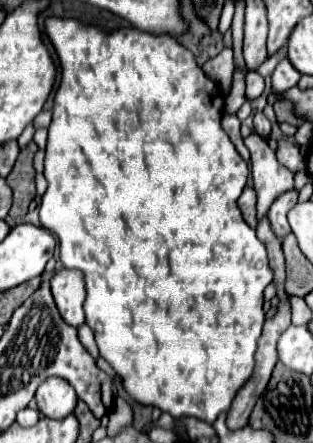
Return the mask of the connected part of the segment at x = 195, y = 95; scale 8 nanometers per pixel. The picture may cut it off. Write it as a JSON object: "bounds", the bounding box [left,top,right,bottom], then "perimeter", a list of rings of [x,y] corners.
{"bounds":[39,17,273,423],"perimeter":[[[49,17],[45,27],[59,55],[63,79],[55,95],[53,121],[49,125],[45,155],[45,179],[49,187],[39,207],[41,225],[57,235],[61,263],[69,269],[81,269],[85,273],[85,323],[95,335],[99,355],[115,369],[127,395],[143,407],[149,405],[161,409],[163,413],[169,413],[173,419],[195,417],[205,423],[213,423],[219,413],[225,413],[229,409],[237,391],[253,375],[253,355],[265,323],[263,291],[273,281],[273,271],[269,267],[265,245],[255,237],[255,229],[251,229],[243,221],[237,207],[237,199],[247,183],[249,165],[241,159],[227,133],[221,129],[221,115],[225,109],[221,87],[203,73],[193,53],[171,37],[157,37],[131,27],[103,33],[99,27],[87,27],[75,19],[57,17]]]}

